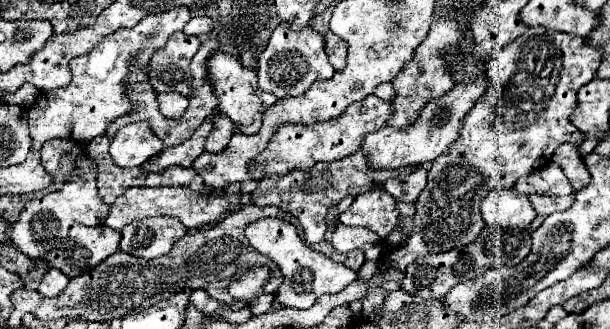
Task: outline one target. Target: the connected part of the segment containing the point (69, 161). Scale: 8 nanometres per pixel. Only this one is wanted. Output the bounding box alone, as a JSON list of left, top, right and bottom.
[42,138,86,188]

